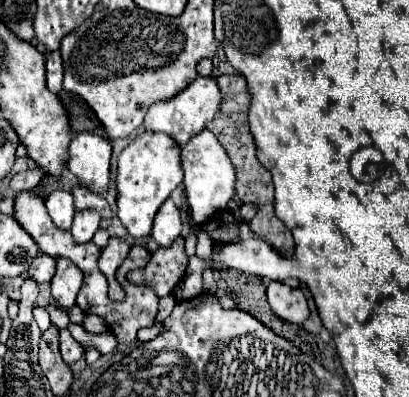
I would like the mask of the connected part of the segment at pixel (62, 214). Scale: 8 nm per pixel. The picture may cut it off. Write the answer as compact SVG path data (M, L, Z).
M55 190L49 194L45 200L45 206L49 210L49 216L53 224L61 230L71 230L71 222L75 216L75 206L73 206L73 196L65 190Z

